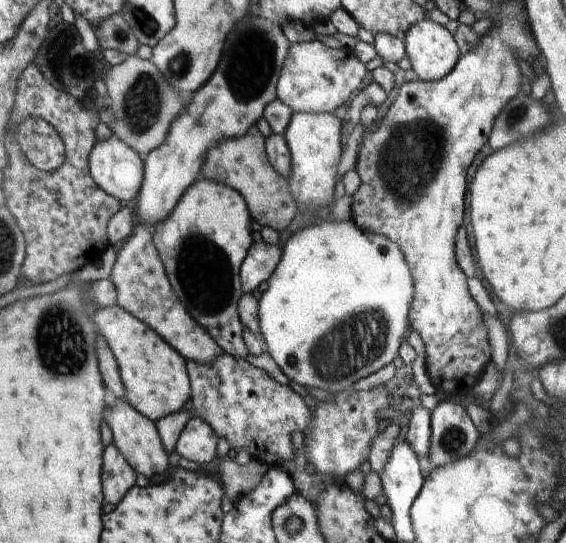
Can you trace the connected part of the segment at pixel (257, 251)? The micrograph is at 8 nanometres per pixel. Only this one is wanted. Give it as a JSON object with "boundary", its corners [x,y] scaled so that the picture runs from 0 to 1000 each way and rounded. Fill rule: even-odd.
{"boundary":[[[468,444],[447,446],[438,455],[435,475],[424,492],[428,538],[449,540],[465,517],[475,517],[484,495],[495,484],[498,460],[491,451],[477,451]]]}

